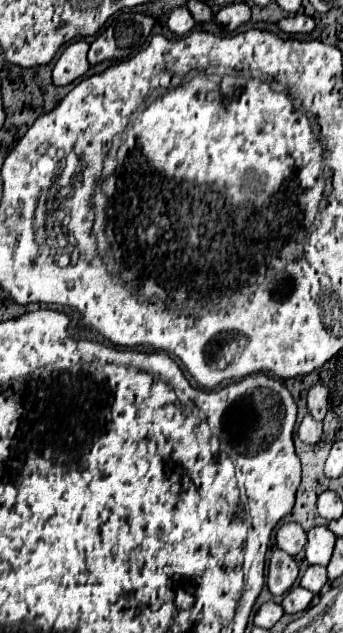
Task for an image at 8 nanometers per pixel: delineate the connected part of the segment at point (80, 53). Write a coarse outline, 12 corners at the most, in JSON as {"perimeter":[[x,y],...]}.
{"perimeter":[[76,40],[56,60],[52,80],[64,86],[90,68],[88,42]]}

